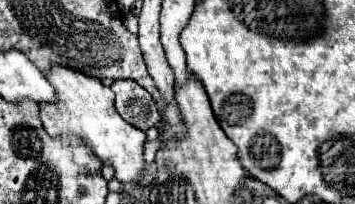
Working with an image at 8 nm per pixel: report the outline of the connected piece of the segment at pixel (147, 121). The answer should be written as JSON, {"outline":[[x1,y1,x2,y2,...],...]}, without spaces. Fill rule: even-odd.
{"outline":[[114,79,110,87,116,93,114,107,124,121,142,131,156,127,156,121,160,121,160,111,146,89,136,85,132,79]]}

